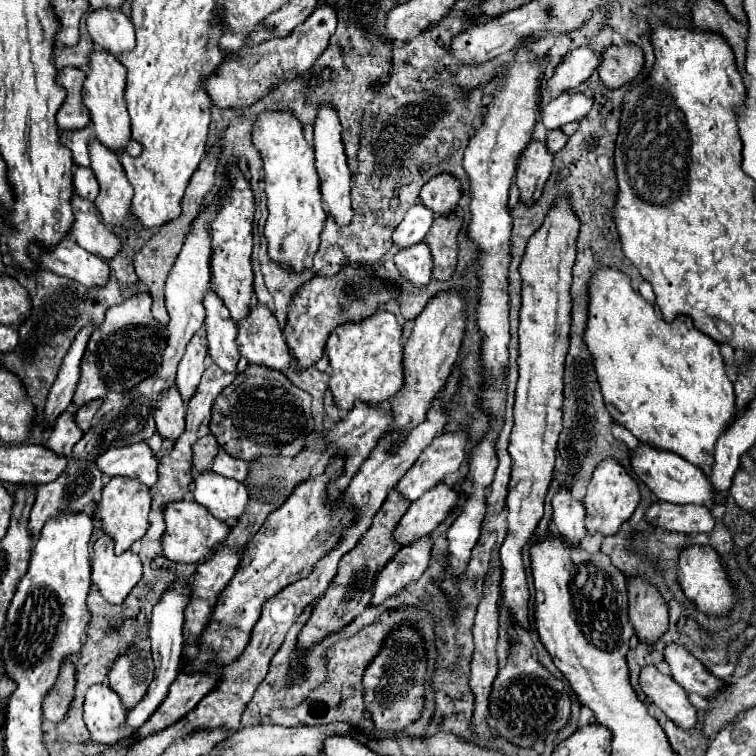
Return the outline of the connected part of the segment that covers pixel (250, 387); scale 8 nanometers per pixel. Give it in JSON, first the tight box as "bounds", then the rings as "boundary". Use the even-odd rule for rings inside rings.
{"bounds":[209,366,313,462],"boundary":[[[249,366],[215,400],[209,428],[227,454],[247,462],[259,456],[297,456],[313,430],[311,396],[279,370]]]}

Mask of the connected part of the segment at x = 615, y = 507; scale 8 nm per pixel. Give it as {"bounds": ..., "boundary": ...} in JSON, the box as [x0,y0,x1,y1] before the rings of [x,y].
{"bounds":[583,458,641,536],"boundary":[[[605,458],[599,462],[599,466],[593,472],[593,478],[587,486],[587,494],[583,498],[583,504],[587,508],[587,520],[585,526],[589,530],[589,534],[593,532],[601,532],[605,536],[609,534],[617,534],[619,526],[631,518],[631,514],[635,512],[637,504],[641,500],[641,492],[637,486],[637,480],[621,466],[619,460],[615,458]]]}

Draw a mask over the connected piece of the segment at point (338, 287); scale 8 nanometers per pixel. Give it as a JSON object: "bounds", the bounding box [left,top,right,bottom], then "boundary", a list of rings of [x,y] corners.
{"bounds":[285,266,401,368],"boundary":[[[345,266],[335,276],[315,276],[311,282],[301,288],[291,306],[289,306],[289,318],[285,328],[285,338],[289,348],[293,350],[293,356],[299,362],[299,368],[309,368],[317,364],[321,358],[327,338],[333,328],[345,324],[345,322],[359,322],[373,312],[379,310],[379,306],[387,304],[389,300],[399,298],[401,290],[385,280],[379,278],[371,268],[367,266]]]}

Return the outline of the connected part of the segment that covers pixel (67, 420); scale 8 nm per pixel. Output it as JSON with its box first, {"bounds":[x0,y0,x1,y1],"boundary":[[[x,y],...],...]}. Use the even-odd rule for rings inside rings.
{"bounds":[47,406,85,456],"boundary":[[[71,406],[67,408],[55,422],[53,426],[53,432],[47,440],[47,448],[51,448],[55,454],[61,454],[61,456],[69,456],[73,452],[73,446],[81,440],[81,436],[85,434],[77,422],[75,422],[75,410],[77,406]]]}

